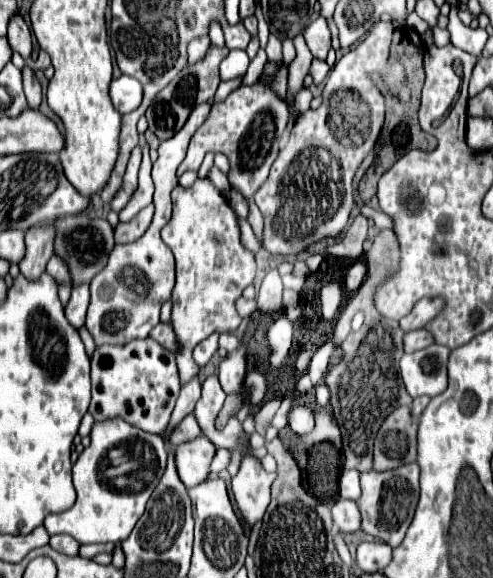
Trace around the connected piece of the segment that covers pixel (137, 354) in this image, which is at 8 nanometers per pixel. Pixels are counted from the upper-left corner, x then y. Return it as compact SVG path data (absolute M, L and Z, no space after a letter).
M139 339L127 345L101 345L91 359L91 405L95 421L123 419L147 433L161 435L169 423L171 411L179 397L179 373L173 351L163 349L157 341Z

